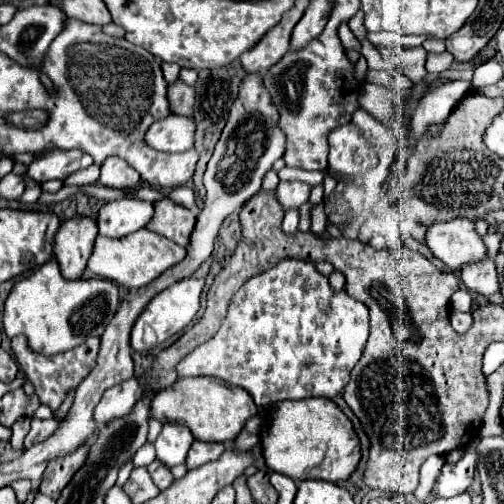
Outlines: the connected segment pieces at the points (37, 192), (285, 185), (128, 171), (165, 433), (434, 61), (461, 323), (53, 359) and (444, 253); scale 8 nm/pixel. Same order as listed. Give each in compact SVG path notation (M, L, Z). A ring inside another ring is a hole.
M27 174L22 177L26 180L27 188L20 198L20 201L26 204L33 204L37 202L37 200L41 196L41 188L39 188L39 184L32 178L29 178Z
M279 182L275 196L277 202L283 206L283 210L293 210L309 200L309 192L311 186L305 182Z
M107 158L107 162L101 166L99 182L103 186L121 188L121 190L123 188L139 188L143 184L139 172L119 158Z
M163 424L163 430L161 430L159 438L155 440L157 460L169 468L177 466L177 464L185 464L191 444L193 444L193 436L185 426Z
M443 52L443 54L427 54L425 68L431 74L441 74L443 70L447 70L451 66L451 62L453 62L453 58L447 52Z
M451 310L449 320L453 324L453 328L457 332L467 332L471 326L471 312L459 312L459 310Z
M25 338L11 340L11 348L13 348L17 364L21 366L21 370L29 378L29 382L35 386L35 394L39 396L41 404L49 406L51 410L57 410L61 406L61 402L67 398L67 394L71 390L75 390L75 386L79 386L79 382L83 382L83 378L87 378L87 374L91 374L91 370L95 368L95 362L97 362L99 344L101 344L99 338L87 338L87 342L83 342L81 346L77 346L73 350L67 350L67 352L55 354L55 356L43 356L43 354L35 354L27 346Z
M455 218L451 222L431 226L425 234L425 242L435 258L439 258L453 272L459 272L465 264L489 258L483 238L467 218Z

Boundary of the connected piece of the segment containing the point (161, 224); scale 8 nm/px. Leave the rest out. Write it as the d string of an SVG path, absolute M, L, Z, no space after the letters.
M163 198L153 206L155 214L147 224L147 228L177 242L179 246L187 246L197 216L189 208L175 204L171 198Z

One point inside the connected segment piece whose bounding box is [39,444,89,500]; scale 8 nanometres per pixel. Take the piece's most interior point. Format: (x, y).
(58, 472)

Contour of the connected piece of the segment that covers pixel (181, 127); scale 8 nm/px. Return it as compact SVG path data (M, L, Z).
M167 116L147 130L145 142L159 152L187 152L195 144L195 118Z

